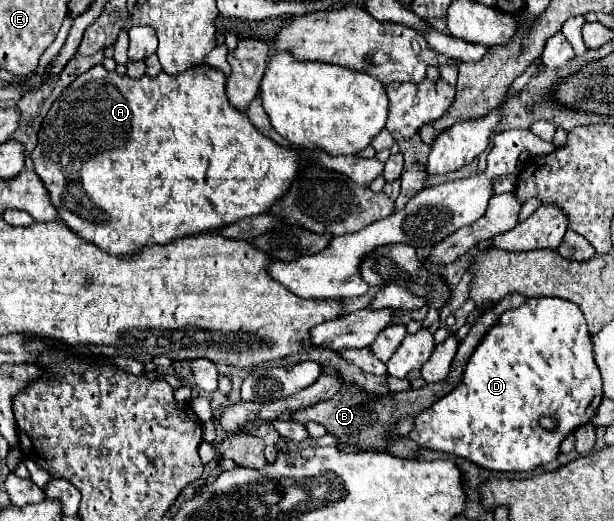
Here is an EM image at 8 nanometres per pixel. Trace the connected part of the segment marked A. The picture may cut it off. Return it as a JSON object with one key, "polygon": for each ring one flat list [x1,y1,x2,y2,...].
{"polygon":[[102,64,90,68,88,72,78,76,48,110,48,114,40,126,40,132,38,132,38,146,32,152,32,162,34,162,34,172,40,176,44,188,48,190,50,202,52,202,52,206,56,206,56,212,62,218,62,222,74,234,96,244,100,250,104,250,112,256,124,256,124,258,132,258,132,256,140,254,142,248,148,248,148,246,166,246,178,238,198,236,204,232,220,230,220,228,240,222,244,218,266,214,280,198,284,198,284,194,288,194,288,186,292,186,292,182,296,180,296,174,300,174,304,170,304,166,344,174,350,180,354,180,358,186,364,186,364,188,370,186,370,182,382,172,382,166,384,166,376,158,364,160,358,156,330,156,330,154,324,154,324,150,316,150,316,148,314,150,304,150,304,148,294,148,294,146,284,148,284,146,272,142,270,138,260,134,252,126,252,122,248,122,246,112,230,106,228,96,226,96,226,74,210,68,208,64,188,68,176,76,160,72,156,78,142,76,140,80,132,80,128,76,118,76,116,72,108,72]]}

